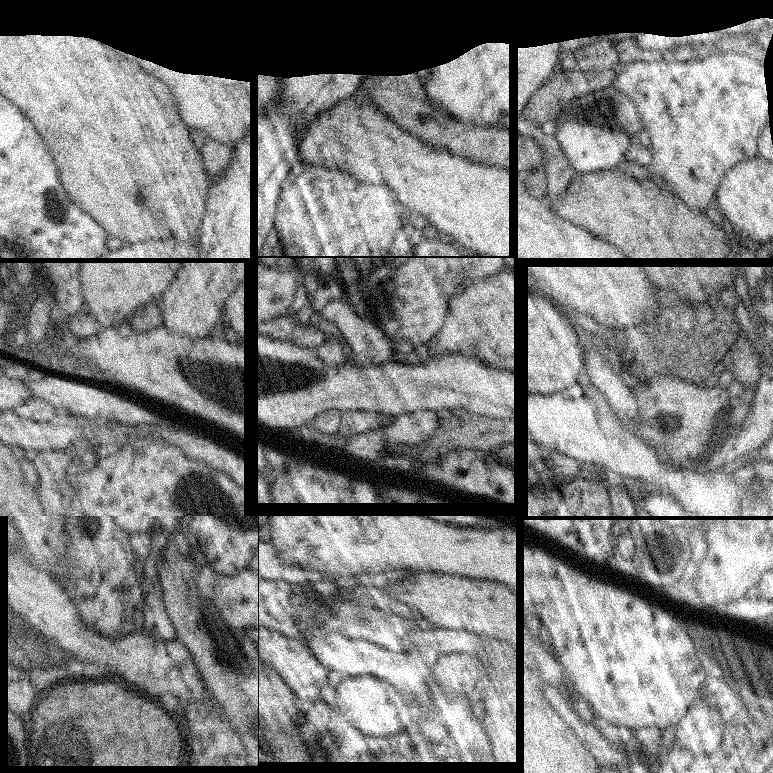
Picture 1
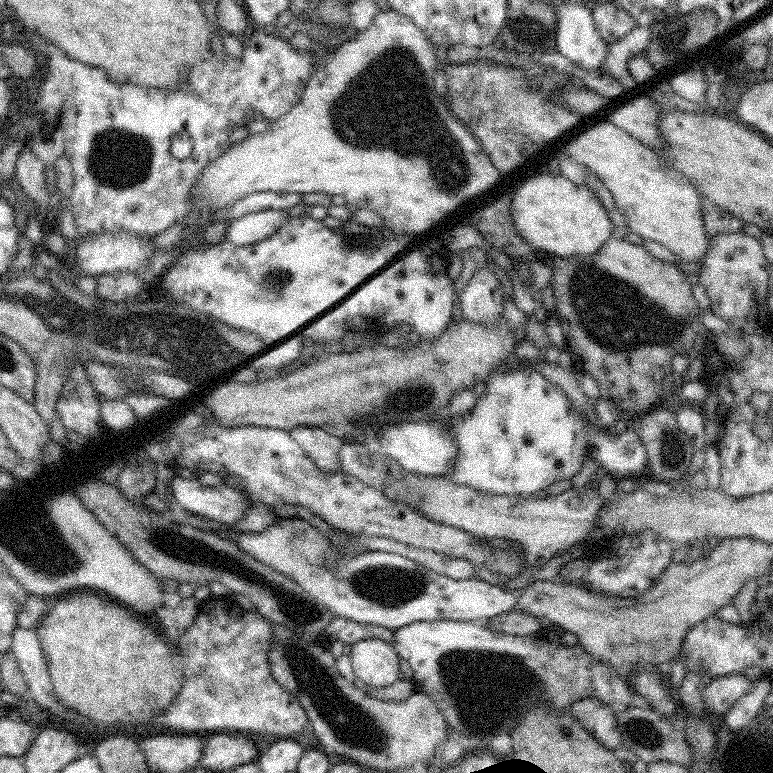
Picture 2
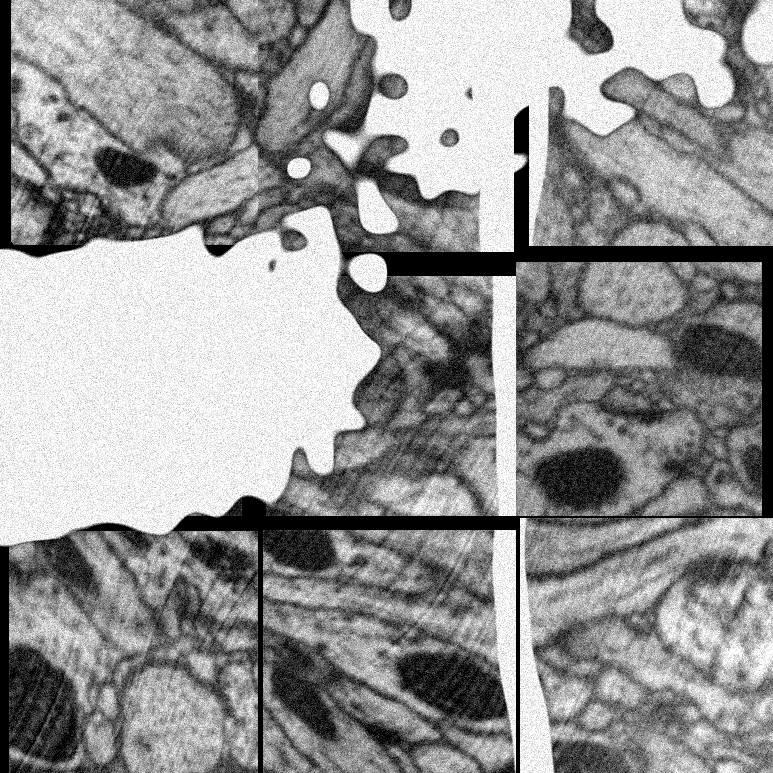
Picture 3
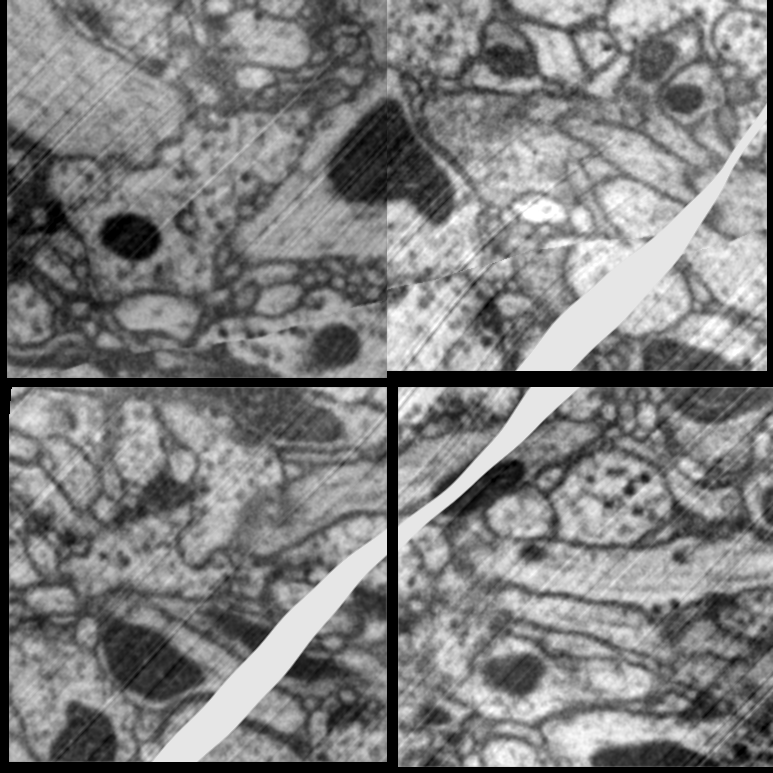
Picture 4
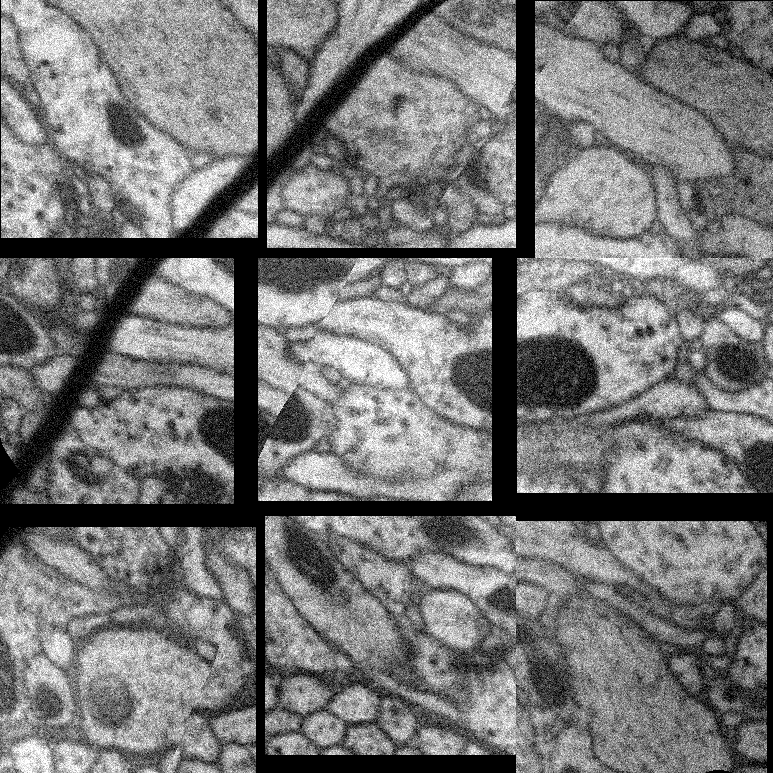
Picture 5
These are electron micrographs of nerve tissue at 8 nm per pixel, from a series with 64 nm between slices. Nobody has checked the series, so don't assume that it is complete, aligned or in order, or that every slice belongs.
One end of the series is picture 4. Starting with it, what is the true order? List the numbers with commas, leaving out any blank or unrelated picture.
4, 2, 3, 5, 1

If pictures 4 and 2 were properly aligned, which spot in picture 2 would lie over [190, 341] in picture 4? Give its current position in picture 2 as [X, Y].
[154, 279]

